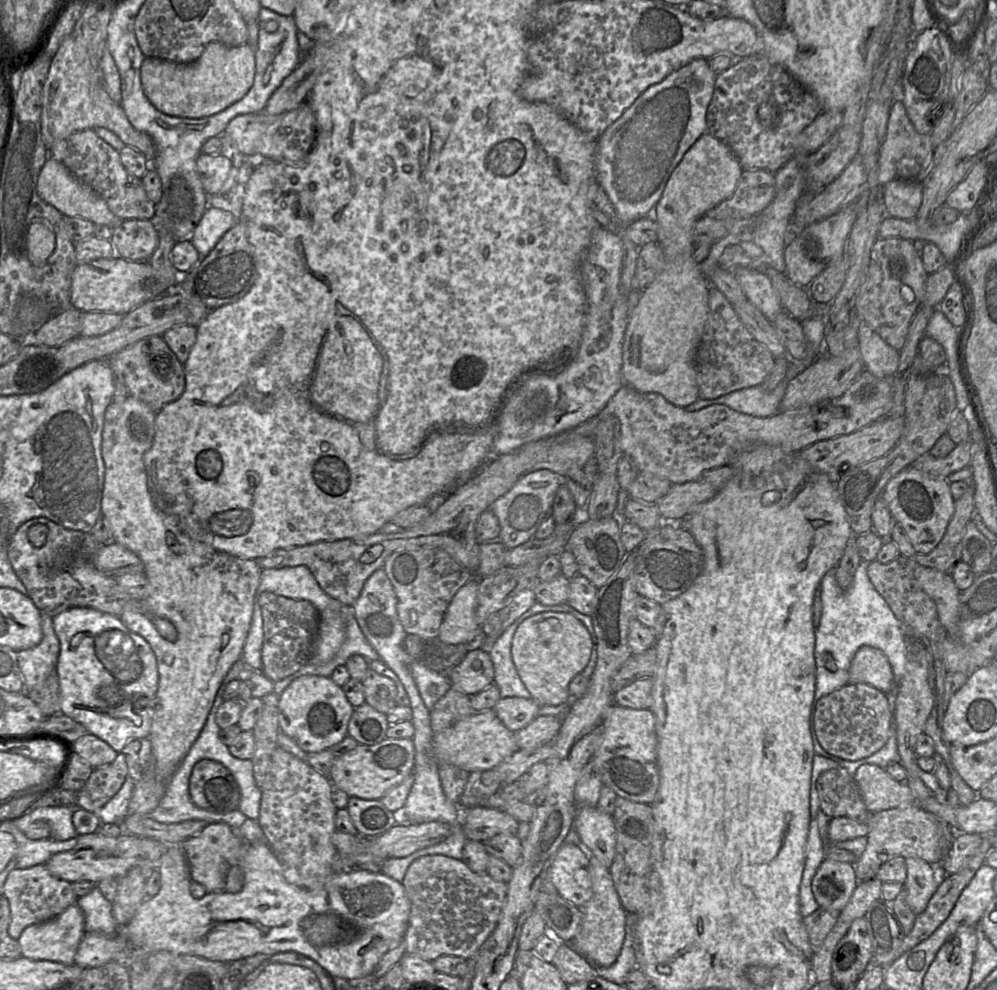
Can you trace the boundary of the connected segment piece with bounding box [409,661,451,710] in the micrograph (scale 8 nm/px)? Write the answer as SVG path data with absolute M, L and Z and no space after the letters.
M411 661L410 672L428 710L449 690L446 674L429 668L424 661Z

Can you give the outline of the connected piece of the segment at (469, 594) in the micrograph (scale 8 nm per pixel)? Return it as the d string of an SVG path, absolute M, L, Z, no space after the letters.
M472 578L453 596L440 626L439 641L479 649L486 635L480 633L475 615L477 588L478 579Z

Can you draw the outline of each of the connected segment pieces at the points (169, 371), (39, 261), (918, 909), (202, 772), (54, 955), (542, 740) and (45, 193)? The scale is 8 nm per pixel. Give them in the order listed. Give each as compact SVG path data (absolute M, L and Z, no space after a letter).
M162 336L144 338L121 351L106 358L115 378L120 378L127 386L129 395L145 402L155 412L158 412L166 404L178 399L185 390L184 365L178 360Z
M34 221L27 233L27 255L34 266L42 266L55 248L55 234L42 221Z
M905 858L907 876L904 882L906 901L911 910L919 915L937 891L941 877L936 866L921 859Z
M203 759L191 772L189 794L199 808L215 813L238 810L240 790L229 770L220 762Z
M74 903L55 918L26 927L17 941L21 948L21 954L25 958L71 965L75 963L74 957L85 932L84 913L80 906Z
M537 716L524 728L514 732L518 749L533 749L551 743L562 723L560 716Z
M49 156L41 169L37 181L37 192L42 200L59 210L64 216L80 217L97 225L114 228L123 220L111 212L107 203L89 186L78 180L69 169Z

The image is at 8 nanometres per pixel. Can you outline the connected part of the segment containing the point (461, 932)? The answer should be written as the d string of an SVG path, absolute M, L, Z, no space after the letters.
M443 855L417 858L401 883L410 902L406 954L428 961L442 955L474 956L496 928L508 891L507 883L495 881L487 873L474 873L462 860Z

